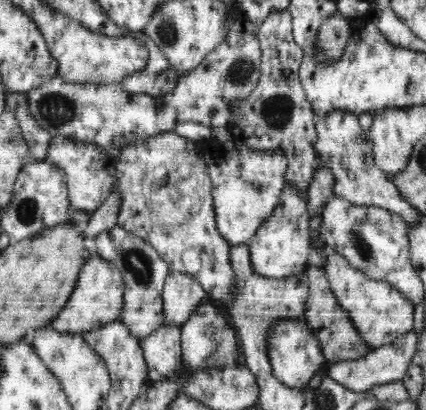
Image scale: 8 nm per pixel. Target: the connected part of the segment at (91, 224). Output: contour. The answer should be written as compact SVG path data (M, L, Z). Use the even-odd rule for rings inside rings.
M112 190L108 200L98 209L91 213L91 218L87 222L87 228L84 230L86 246L92 254L97 255L97 245L95 236L105 230L111 230L117 227L117 216L121 207L121 196L117 191Z

